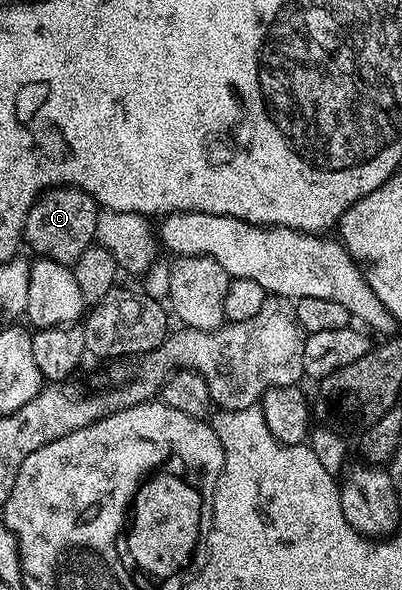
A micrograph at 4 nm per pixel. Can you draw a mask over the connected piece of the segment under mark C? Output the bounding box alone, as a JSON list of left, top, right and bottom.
[23,187,100,265]

